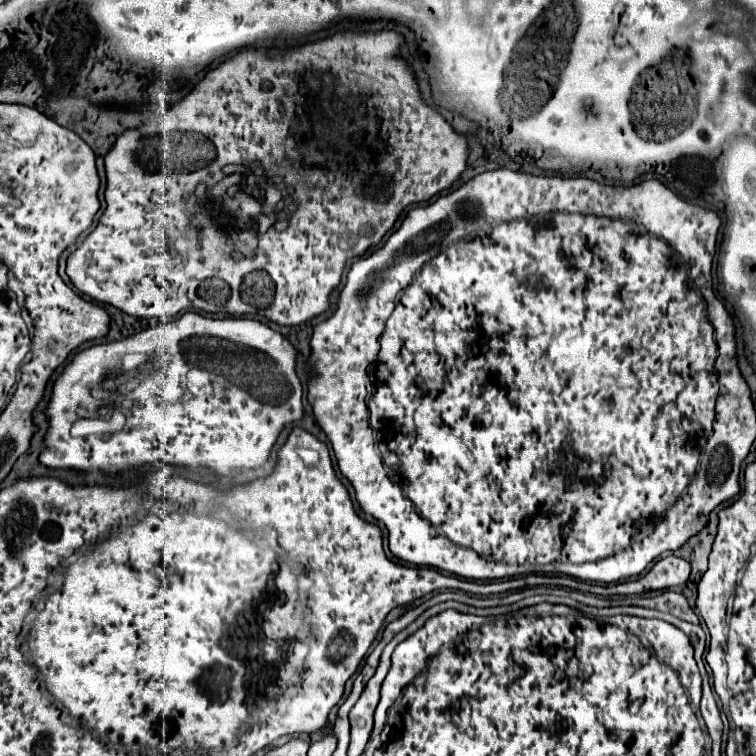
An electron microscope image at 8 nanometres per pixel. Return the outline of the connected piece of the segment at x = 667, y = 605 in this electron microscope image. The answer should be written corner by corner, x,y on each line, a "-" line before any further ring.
664,591
660,595
654,595
654,597
626,597
624,603
628,605
640,605
640,607
650,607
650,609
658,609
658,611
666,611
666,613
672,613
684,621
690,621
690,623
698,623
698,617
696,613
690,609
686,597
682,593
674,593
674,591

